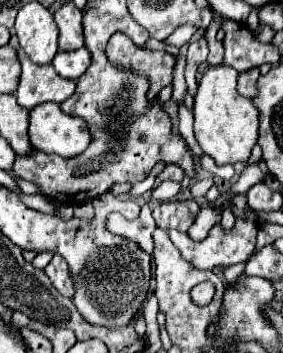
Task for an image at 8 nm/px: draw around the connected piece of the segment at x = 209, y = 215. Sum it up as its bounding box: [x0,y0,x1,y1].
[190,207,218,241]

